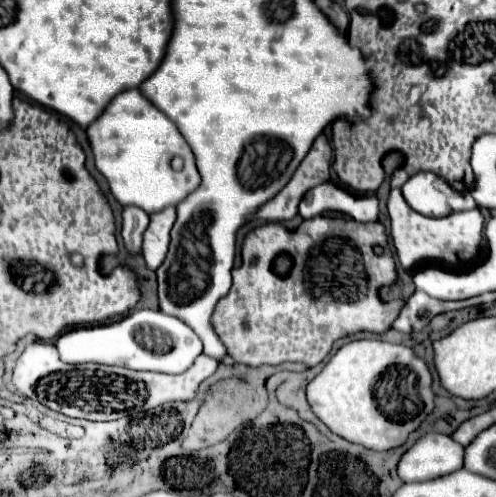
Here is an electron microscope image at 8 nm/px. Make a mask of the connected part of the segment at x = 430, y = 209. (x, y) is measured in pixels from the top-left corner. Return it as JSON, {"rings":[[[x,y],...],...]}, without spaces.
{"rings":[[[427,171],[413,175],[401,187],[401,193],[411,209],[429,217],[443,217],[453,211],[477,207],[469,191],[455,191],[441,177]]]}

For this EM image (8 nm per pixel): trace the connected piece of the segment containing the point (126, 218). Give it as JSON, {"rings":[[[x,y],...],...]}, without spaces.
{"rings":[[[125,207],[123,209],[123,243],[129,255],[137,255],[141,251],[141,237],[149,225],[149,215],[139,207]]]}

